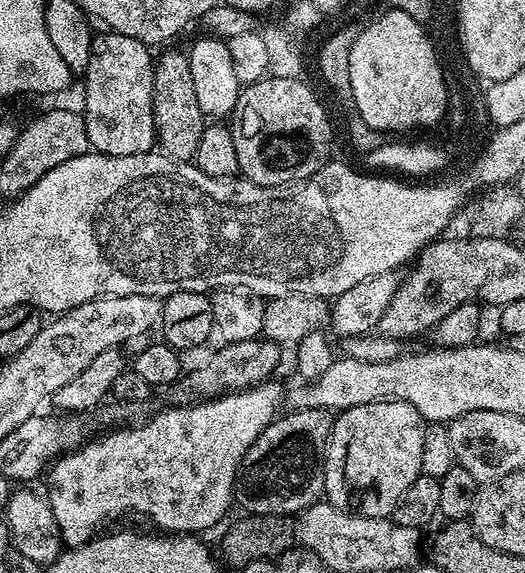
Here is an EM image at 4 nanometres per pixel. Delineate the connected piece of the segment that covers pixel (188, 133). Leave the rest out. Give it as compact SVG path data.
M186 51L183 52L163 52L158 53L157 59L155 60L155 81L153 82L153 114L155 115L155 135L157 137L157 144L160 149L166 155L174 156L175 159L184 162L190 161L194 157L195 151L197 150L197 144L201 142L201 134L205 127L205 117L201 106L197 106L197 93L193 86L193 70L189 70L189 55Z

